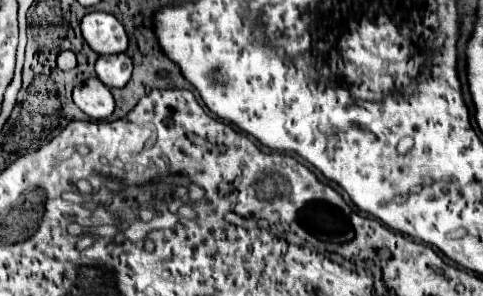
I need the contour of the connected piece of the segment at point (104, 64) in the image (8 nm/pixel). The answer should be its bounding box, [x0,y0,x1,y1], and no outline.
[96,54,132,88]

